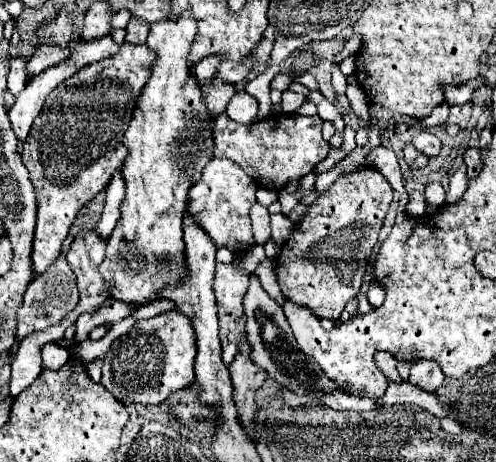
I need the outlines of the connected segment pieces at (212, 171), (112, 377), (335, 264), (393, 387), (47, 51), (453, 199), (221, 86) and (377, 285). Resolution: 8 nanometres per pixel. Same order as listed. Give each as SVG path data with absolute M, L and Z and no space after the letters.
M212 159L204 167L200 181L188 193L190 211L218 247L228 247L232 253L244 253L254 245L248 211L256 203L256 189L258 185L252 177L248 177L234 161Z
M168 311L138 321L126 335L112 343L104 355L102 385L122 403L156 405L194 383L194 357L196 339L190 319L178 311Z
M360 167L358 171L340 175L330 189L326 189L318 199L308 207L304 219L294 227L292 237L282 245L280 255L276 257L278 285L288 301L294 301L302 307L308 307L316 317L326 317L336 321L344 311L346 303L354 299L362 287L362 279L372 255L372 245L378 241L378 231L386 217L386 211L392 203L392 187L388 179L372 169Z
M390 381L388 383L388 389L384 393L384 397L378 397L376 399L380 405L394 405L394 403L416 403L420 407L424 407L426 411L430 411L432 415L436 417L442 417L444 415L444 409L442 405L436 401L436 397L416 385L410 385L408 381L402 381L402 383L394 383Z
M42 47L42 49L36 49L36 53L32 55L32 59L28 61L26 65L26 73L32 77L36 73L42 73L44 69L48 69L52 63L60 63L68 57L70 49L56 49L56 47Z
M463 163L450 179L445 204L454 204L461 199L468 186L467 167Z
M212 81L210 85L202 85L202 99L208 107L210 115L218 115L226 111L228 99L236 93L234 85L222 83L222 81Z
M374 281L374 283L370 285L368 301L370 301L370 305L374 305L374 307L380 307L380 305L384 303L384 283L382 283L382 281Z

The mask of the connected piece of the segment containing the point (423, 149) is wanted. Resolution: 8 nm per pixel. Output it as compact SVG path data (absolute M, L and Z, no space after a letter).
M418 133L418 135L412 139L412 145L414 145L420 153L424 153L424 155L428 155L428 157L436 157L436 155L440 153L440 147L442 147L442 143L440 143L432 133Z

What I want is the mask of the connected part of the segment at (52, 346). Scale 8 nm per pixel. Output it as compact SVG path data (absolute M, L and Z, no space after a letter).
M48 342L42 347L42 369L60 369L69 359L69 352L56 343Z

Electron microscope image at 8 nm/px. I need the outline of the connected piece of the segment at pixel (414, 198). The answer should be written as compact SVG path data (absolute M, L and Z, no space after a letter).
M415 191L409 194L406 213L412 215L412 217L422 217L424 215L424 209L426 209L426 203L424 203L422 193Z

